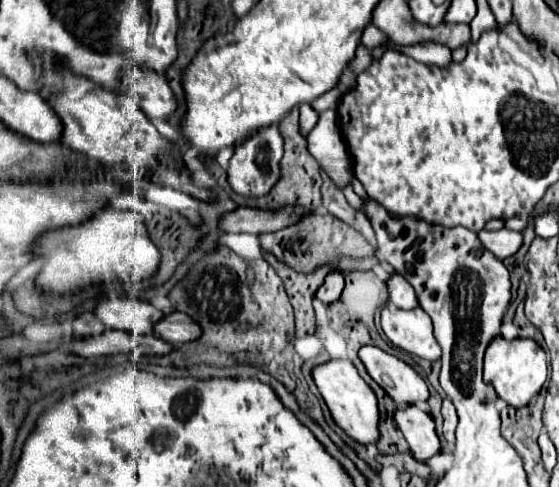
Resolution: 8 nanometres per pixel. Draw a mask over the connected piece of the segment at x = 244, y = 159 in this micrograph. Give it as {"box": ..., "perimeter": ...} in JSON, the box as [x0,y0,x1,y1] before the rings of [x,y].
{"box":[228,126,284,198],"perimeter":[[[268,126],[268,130],[256,132],[230,158],[230,164],[228,164],[228,184],[232,186],[232,190],[236,194],[240,194],[244,198],[262,198],[262,196],[266,196],[272,190],[272,186],[276,186],[276,182],[280,180],[280,160],[282,160],[282,154],[284,154],[282,138],[280,138],[280,132],[278,132],[276,126]]]}

